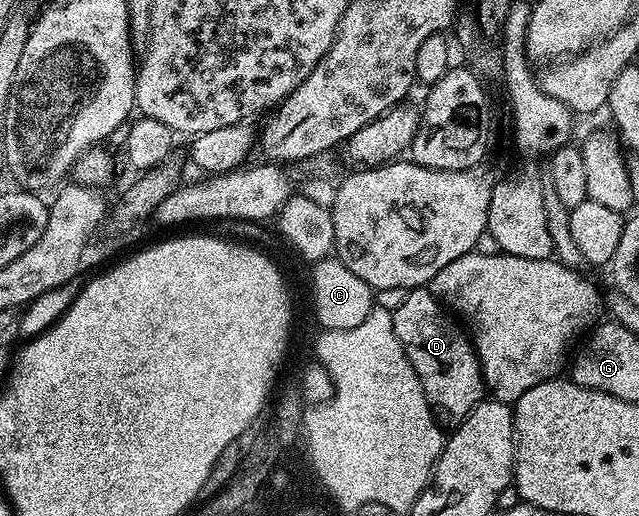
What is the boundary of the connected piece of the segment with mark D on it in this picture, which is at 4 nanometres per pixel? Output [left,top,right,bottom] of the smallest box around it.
[391,288,485,419]

